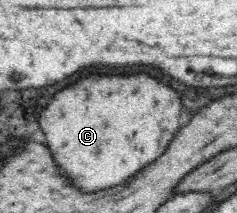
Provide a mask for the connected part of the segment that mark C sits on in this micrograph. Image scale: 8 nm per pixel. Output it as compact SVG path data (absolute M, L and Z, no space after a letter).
M89 75L75 85L59 91L47 109L41 111L39 125L45 135L45 145L53 155L61 173L83 193L97 193L117 187L131 179L137 171L163 155L169 141L179 129L181 99L161 81L141 75Z

